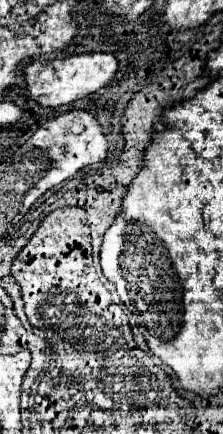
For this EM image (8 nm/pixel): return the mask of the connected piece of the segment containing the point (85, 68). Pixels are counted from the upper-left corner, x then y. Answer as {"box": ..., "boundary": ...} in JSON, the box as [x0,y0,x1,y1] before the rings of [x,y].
{"box":[24,52,118,108],"boundary":[[[104,52],[78,54],[68,58],[56,58],[56,60],[34,60],[24,68],[26,96],[44,108],[58,108],[62,104],[70,104],[104,88],[114,78],[116,70],[118,70],[116,56]]]}

